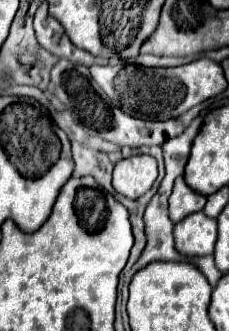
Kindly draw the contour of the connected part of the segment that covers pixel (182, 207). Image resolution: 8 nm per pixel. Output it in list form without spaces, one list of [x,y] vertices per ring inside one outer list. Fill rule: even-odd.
[[[183,175],[177,177],[175,185],[173,185],[173,193],[169,197],[169,217],[171,217],[171,221],[179,223],[185,215],[191,215],[191,213],[203,209],[205,201],[207,201],[207,197],[197,193],[197,191],[193,191],[185,183]]]

